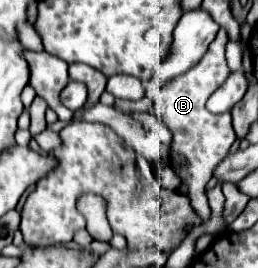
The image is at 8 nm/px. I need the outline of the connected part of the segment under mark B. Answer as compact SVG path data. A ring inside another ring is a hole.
M221 28L205 56L193 68L189 68L185 74L177 78L171 78L169 82L161 84L151 80L147 86L147 96L153 100L153 114L161 124L165 124L171 130L169 144L169 156L173 160L171 168L181 178L181 182L187 184L191 208L199 214L201 224L207 224L211 218L211 208L205 196L205 184L211 180L211 170L215 168L215 162L219 162L219 158L225 158L225 154L237 140L235 130L231 126L231 116L211 114L205 108L207 98L217 90L219 84L225 82L227 74L231 72L225 62L225 44L227 32ZM177 158L181 158L181 162L177 162Z

